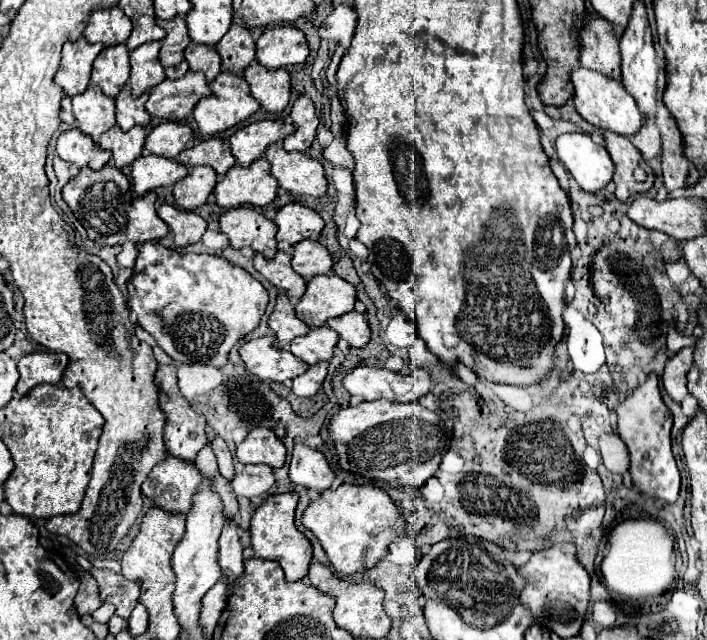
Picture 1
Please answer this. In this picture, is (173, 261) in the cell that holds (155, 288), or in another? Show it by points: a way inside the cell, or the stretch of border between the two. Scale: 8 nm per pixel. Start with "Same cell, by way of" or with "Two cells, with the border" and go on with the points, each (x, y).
Same cell, by way of (170, 282), (171, 271)

